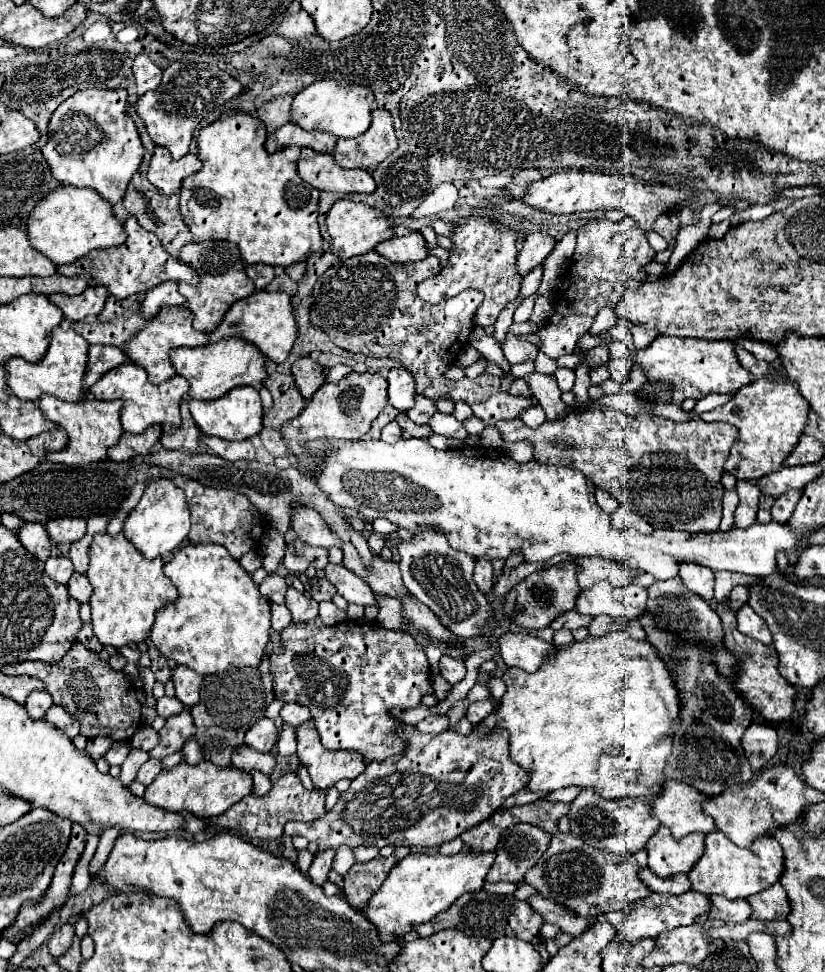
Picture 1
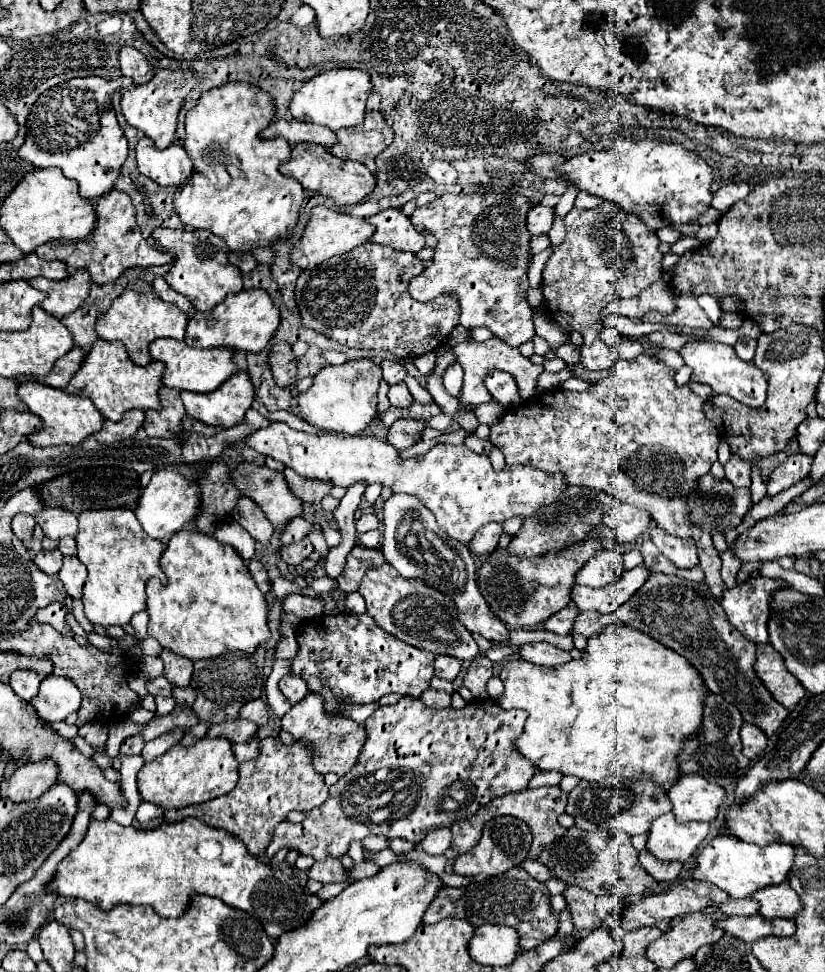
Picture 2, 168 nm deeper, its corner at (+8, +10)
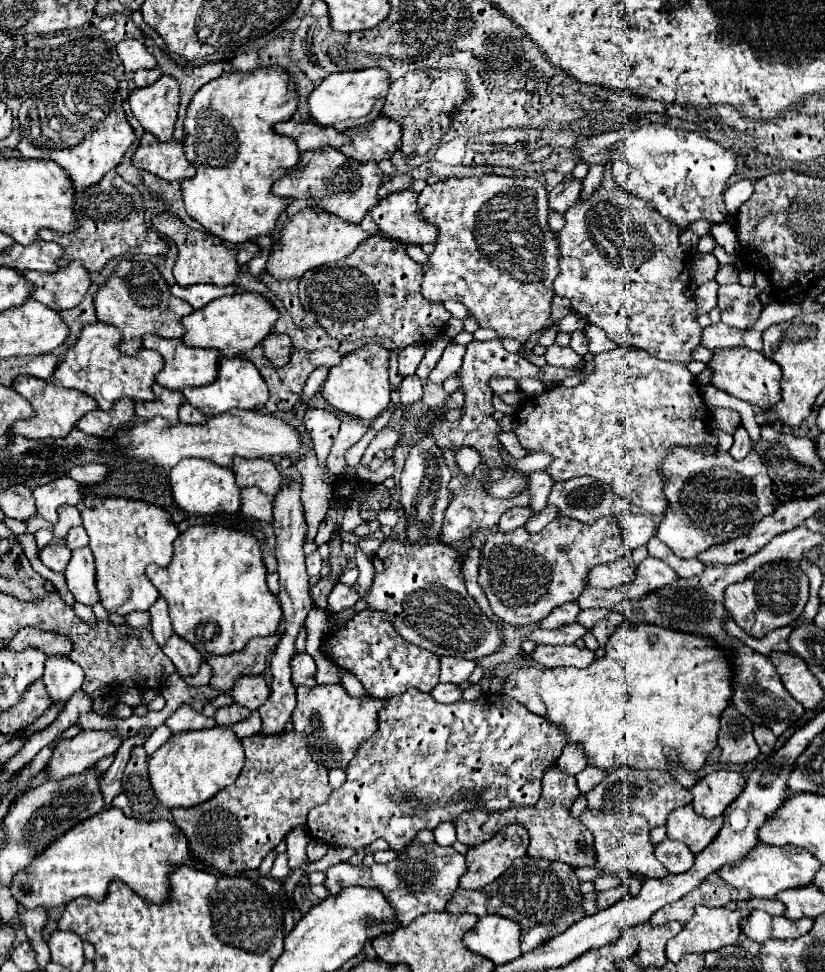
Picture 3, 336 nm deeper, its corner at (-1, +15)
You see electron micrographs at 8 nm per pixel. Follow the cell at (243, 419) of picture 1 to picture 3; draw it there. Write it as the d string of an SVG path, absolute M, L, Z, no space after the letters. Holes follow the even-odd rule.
M223 358L221 366L219 366L219 376L213 384L209 386L201 386L201 388L185 388L183 390L187 402L191 406L195 406L199 412L203 412L205 416L217 416L221 412L227 412L229 408L257 408L259 404L265 404L269 398L269 388L265 384L265 380L259 376L255 364L251 364L249 360L243 358Z

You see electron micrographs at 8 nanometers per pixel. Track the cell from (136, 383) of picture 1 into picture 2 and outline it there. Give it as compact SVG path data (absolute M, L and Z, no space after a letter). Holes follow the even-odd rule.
M96 339L96 345L92 345L84 357L84 365L80 365L80 373L72 377L64 391L90 397L104 419L120 421L120 417L130 409L160 409L158 389L162 387L162 373L162 361L152 361L150 365L140 367L128 359L126 347L122 343Z

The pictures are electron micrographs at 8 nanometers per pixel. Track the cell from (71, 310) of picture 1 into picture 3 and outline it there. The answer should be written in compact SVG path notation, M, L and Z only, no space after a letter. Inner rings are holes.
M71 262L67 268L59 268L57 272L37 272L29 270L23 276L35 284L33 298L53 310L69 310L75 308L87 294L91 286L89 272L81 262Z

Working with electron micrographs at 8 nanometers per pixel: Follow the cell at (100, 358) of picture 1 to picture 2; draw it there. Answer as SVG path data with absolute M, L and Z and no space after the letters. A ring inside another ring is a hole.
M74 347L64 357L60 357L60 361L56 361L56 365L52 367L52 373L48 373L48 377L40 377L38 383L50 385L54 389L64 389L68 385L70 377L80 369L82 361L84 361L84 351Z

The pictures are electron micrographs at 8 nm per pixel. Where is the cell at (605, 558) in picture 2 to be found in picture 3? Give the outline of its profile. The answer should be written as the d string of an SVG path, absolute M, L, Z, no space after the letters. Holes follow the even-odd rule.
M621 556L609 564L595 566L589 574L589 586L595 588L617 588L627 584L635 576L635 564L631 556Z

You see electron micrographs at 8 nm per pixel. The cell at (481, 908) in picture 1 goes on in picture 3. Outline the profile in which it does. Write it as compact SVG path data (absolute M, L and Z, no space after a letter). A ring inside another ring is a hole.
M523 856L517 858L507 872L503 872L483 890L457 888L445 910L451 914L469 912L479 918L487 914L511 918L521 926L521 940L523 940L521 950L529 952L533 948L539 948L551 936L565 932L573 922L585 916L581 910L581 898L583 896L579 892L579 880L573 874L571 866L563 862L549 862Z

